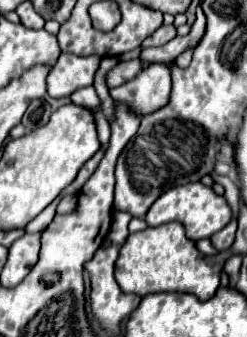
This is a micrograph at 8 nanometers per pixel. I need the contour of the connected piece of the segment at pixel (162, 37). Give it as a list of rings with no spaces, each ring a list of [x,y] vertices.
[[[162,25],[162,27],[158,27],[144,43],[142,43],[142,47],[156,47],[156,45],[164,45],[164,43],[168,43],[172,37],[176,37],[176,29],[174,29],[174,25]]]

